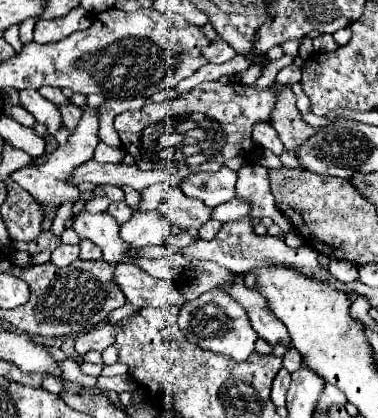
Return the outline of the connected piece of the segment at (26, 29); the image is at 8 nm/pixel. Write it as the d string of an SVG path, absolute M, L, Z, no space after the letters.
M24 20L20 24L20 40L22 40L22 44L30 44L34 40L34 36L32 36L34 24L36 24L36 20Z

